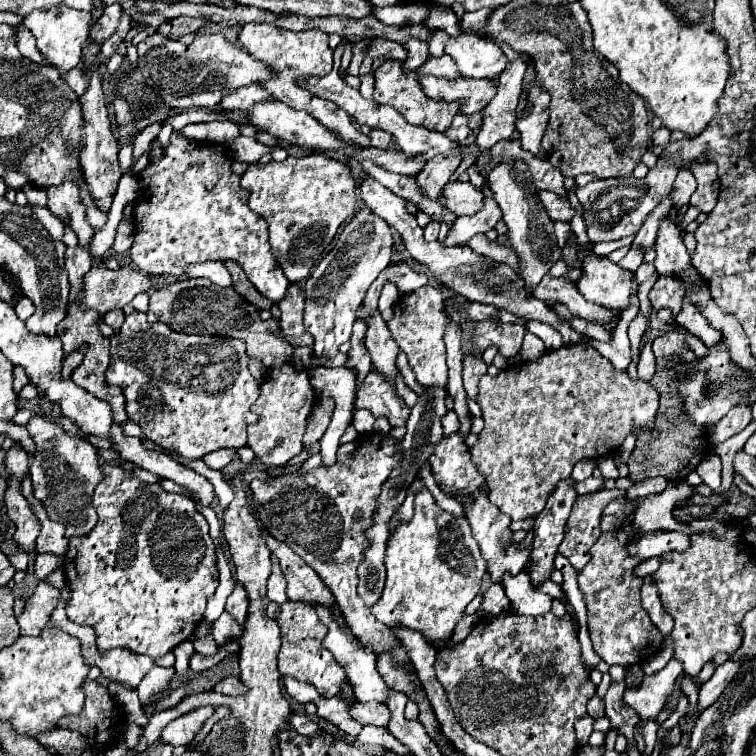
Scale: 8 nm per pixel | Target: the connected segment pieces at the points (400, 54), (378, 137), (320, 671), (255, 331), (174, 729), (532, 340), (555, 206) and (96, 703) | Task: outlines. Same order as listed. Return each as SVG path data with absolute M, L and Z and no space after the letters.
M372 40L366 46L366 58L372 62L372 70L378 68L386 60L404 60L406 50L398 42L392 40Z
M372 130L370 138L372 138L372 146L376 146L376 148L388 148L390 140L392 140L392 136L382 130Z
M286 600L284 604L270 602L268 616L274 618L282 630L282 648L278 654L278 670L282 672L282 676L294 676L300 682L308 682L308 684L316 686L316 690L324 698L338 696L342 690L342 684L346 680L346 672L336 662L332 652L326 650L322 644L322 640L328 632L328 626L320 622L316 610L308 604Z
M188 278L156 290L150 296L148 322L164 322L176 332L184 334L210 334L210 336L234 336L242 338L248 346L248 356L264 362L266 368L282 366L292 356L292 346L284 344L278 336L278 322L274 318L262 320L256 306L240 298L234 288L222 288L206 278Z
M204 706L198 710L192 710L176 720L172 720L160 736L162 744L172 744L172 746L186 746L192 742L192 738L198 734L202 728L204 720L212 714L212 706Z
M526 330L524 344L522 344L522 350L520 350L520 358L522 358L524 362L536 362L536 358L540 358L542 350L546 350L546 348L544 348L544 342L542 342L538 336L534 336L532 332Z
M538 192L540 194L540 200L544 202L548 214L552 220L560 220L560 222L570 222L574 218L574 208L570 206L568 200L560 198L558 194L552 194L552 192Z
M84 680L82 690L84 690L84 694L86 694L82 712L80 712L80 714L74 714L74 716L68 716L68 718L60 718L58 728L68 728L68 730L80 732L80 734L86 738L88 748L90 748L92 752L100 754L100 752L110 750L112 746L116 746L118 740L124 738L122 724L126 724L126 714L122 712L120 704L108 694L106 686L102 686L100 682L96 682L96 680Z

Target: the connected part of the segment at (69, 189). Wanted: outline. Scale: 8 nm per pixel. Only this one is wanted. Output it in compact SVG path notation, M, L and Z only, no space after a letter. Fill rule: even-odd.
M66 176L62 186L48 188L46 190L48 192L46 208L74 230L82 248L90 250L90 244L94 238L94 228L86 220L86 206L82 204L80 186L76 184L76 178L78 176Z

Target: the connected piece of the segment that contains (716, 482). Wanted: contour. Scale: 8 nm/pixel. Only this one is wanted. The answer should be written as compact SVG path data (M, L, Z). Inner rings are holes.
M710 454L708 458L704 458L704 462L700 464L700 468L696 468L696 472L702 476L704 484L710 486L712 490L716 490L720 486L722 464L716 454Z

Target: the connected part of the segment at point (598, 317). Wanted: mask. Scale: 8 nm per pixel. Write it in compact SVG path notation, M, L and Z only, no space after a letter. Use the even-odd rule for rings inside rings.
M546 274L542 278L542 282L532 290L532 294L542 302L550 302L550 300L564 302L564 306L568 306L568 310L572 310L572 314L580 314L580 318L588 318L594 322L608 320L608 310L588 302L576 290L576 284L570 282L568 278L554 278L554 276Z

